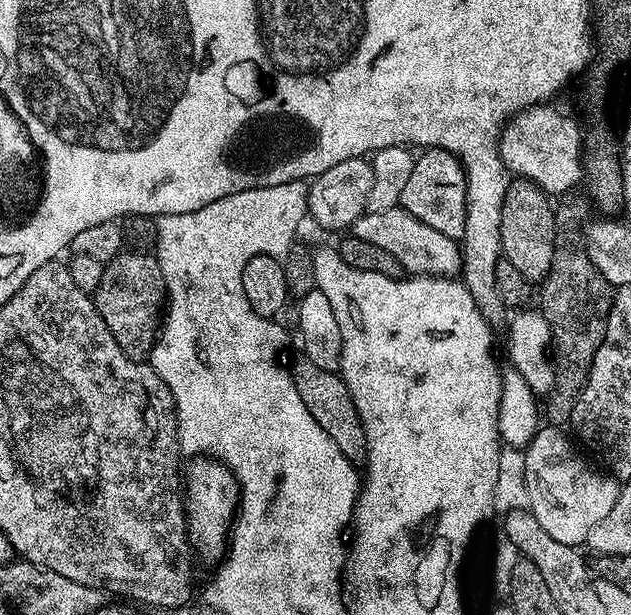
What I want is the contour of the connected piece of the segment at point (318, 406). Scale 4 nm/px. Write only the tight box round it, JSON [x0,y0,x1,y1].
[290,357,367,460]

